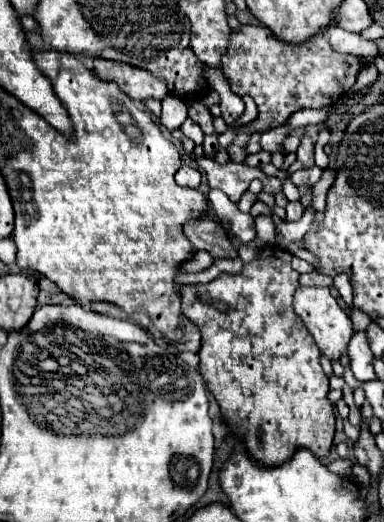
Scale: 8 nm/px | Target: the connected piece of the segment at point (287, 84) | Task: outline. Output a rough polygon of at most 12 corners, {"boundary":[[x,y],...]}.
{"boundary":[[264,25],[232,33],[222,71],[258,105],[228,147],[332,105],[366,63],[318,33],[284,43]]}

